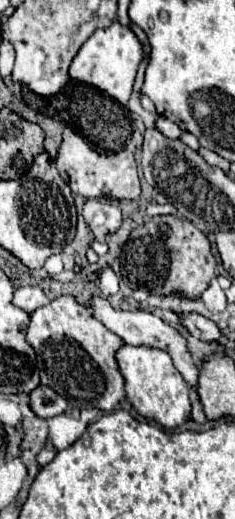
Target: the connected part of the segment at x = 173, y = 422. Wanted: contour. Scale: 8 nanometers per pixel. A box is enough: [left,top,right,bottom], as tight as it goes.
[117,345,191,431]

